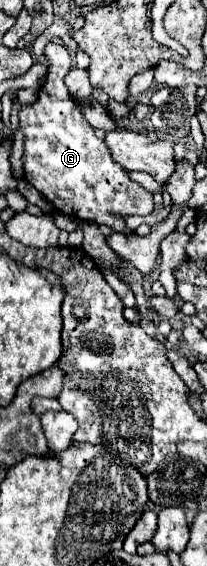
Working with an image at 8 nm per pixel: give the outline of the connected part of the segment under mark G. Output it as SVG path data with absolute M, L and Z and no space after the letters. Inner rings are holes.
M49 43L45 47L45 59L51 61L43 91L37 95L37 101L33 105L25 105L19 113L19 127L25 133L25 179L59 211L65 213L73 219L81 221L93 221L97 225L105 225L117 233L130 234L123 219L113 217L111 213L121 213L121 215L149 215L153 211L153 195L143 189L139 183L131 181L129 175L113 161L111 149L105 145L105 141L97 139L93 133L93 127L89 121L83 117L79 105L75 103L73 95L67 91L67 85L63 83L65 75L71 69L71 53L67 51L65 45L61 43Z

